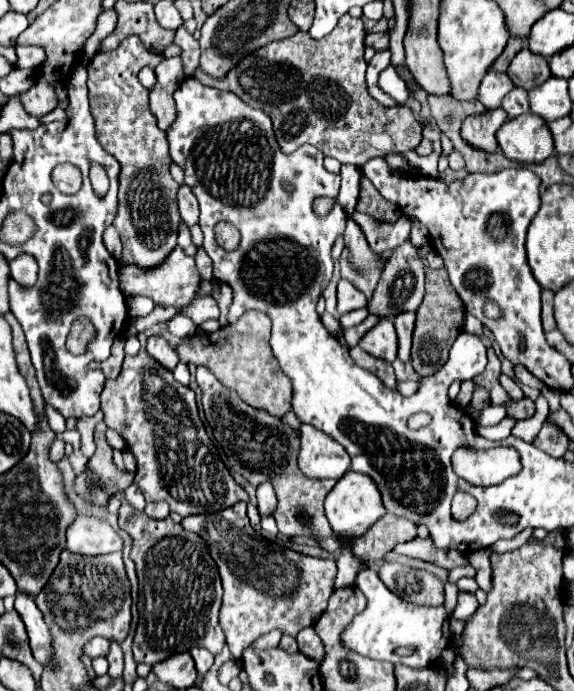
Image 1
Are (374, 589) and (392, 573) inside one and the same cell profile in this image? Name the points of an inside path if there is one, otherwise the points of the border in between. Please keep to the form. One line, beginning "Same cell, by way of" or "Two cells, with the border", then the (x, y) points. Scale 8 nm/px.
Two cells, with the border (376, 566), (380, 580), (398, 598), (417, 605), (435, 607), (443, 605)

